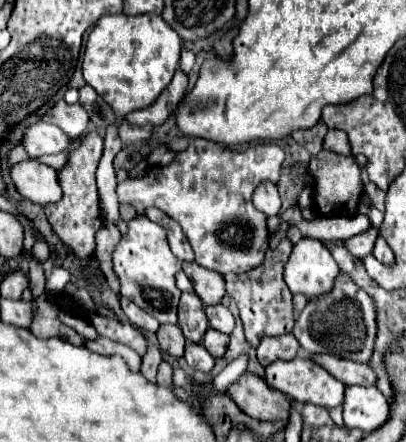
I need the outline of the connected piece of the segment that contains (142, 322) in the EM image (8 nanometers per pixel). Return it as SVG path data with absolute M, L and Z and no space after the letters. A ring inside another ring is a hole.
M121 297L121 309L123 309L123 313L127 315L127 319L129 319L135 327L145 329L145 331L151 331L151 333L155 333L155 331L159 329L159 323L157 323L149 313L145 313L143 309L139 309L133 301Z

